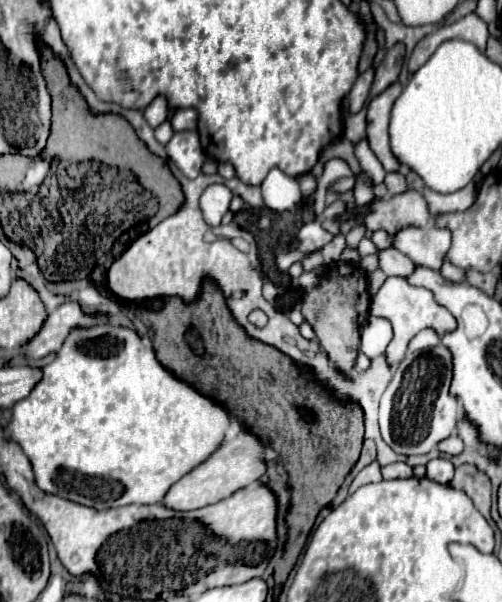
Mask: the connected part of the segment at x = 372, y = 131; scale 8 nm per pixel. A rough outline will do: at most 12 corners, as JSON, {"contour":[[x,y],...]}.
{"contour":[[396,81],[366,107],[366,137],[386,171],[398,171],[388,141]]}

